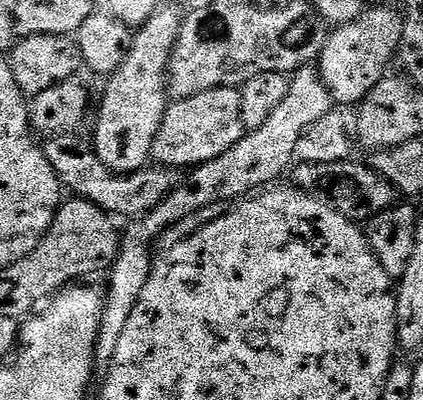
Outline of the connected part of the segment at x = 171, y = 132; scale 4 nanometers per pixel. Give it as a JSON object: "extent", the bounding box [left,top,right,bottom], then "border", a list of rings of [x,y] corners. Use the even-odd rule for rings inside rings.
{"extent":[155,89,239,166],"border":[[[230,89],[224,97],[216,92],[206,92],[203,95],[192,94],[189,98],[174,101],[166,112],[164,129],[160,131],[155,142],[156,157],[161,157],[158,159],[171,165],[195,166],[214,159],[232,145],[235,139],[233,125],[236,124],[237,118],[239,122],[238,105],[229,105],[234,96],[234,91]]]}

